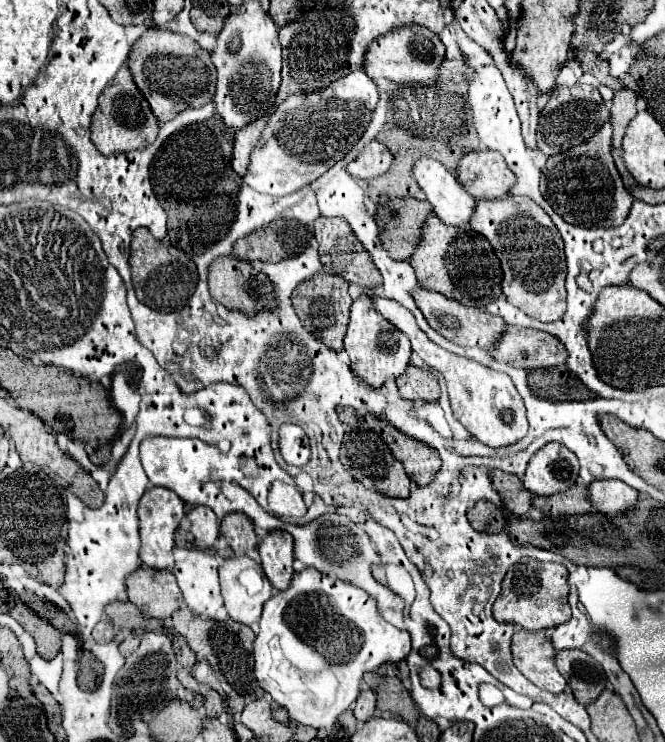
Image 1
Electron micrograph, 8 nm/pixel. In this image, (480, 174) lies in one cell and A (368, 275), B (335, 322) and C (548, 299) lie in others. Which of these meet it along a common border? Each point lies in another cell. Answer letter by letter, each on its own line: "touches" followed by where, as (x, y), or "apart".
A: apart
B: apart
C: touches (492, 198)

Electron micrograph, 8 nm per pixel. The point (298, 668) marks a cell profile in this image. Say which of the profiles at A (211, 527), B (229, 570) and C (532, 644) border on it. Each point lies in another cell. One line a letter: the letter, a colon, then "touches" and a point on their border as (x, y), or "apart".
A: apart
B: touches (263, 604)
C: apart

